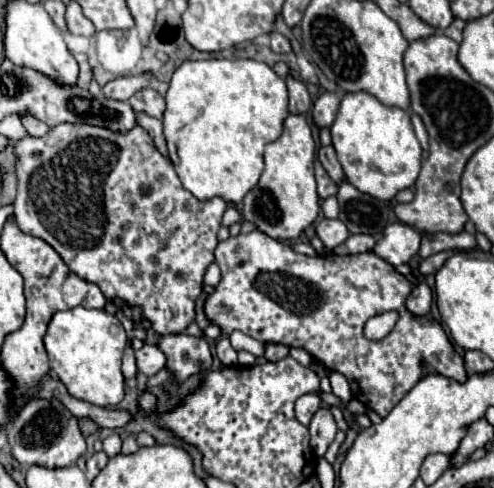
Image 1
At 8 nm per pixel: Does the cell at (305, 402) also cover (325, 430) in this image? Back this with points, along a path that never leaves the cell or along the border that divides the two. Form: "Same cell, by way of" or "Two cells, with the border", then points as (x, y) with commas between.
Two cells, with the border (308, 426), (311, 422), (311, 419), (313, 418), (313, 415), (315, 415), (315, 413), (320, 408), (322, 408), (323, 405)

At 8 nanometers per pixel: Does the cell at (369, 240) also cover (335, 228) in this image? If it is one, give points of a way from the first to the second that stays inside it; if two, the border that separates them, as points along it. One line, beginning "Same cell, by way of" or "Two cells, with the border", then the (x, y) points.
Two cells, with the border (332, 250), (335, 249), (335, 247), (341, 245), (341, 243), (344, 243), (350, 237), (350, 234)

